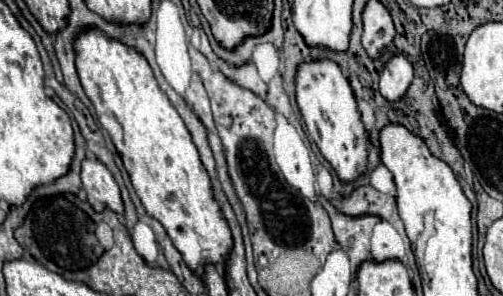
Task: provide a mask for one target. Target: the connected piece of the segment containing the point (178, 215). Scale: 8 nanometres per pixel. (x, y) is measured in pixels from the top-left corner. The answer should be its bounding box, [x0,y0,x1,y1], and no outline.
[73,26,231,274]

